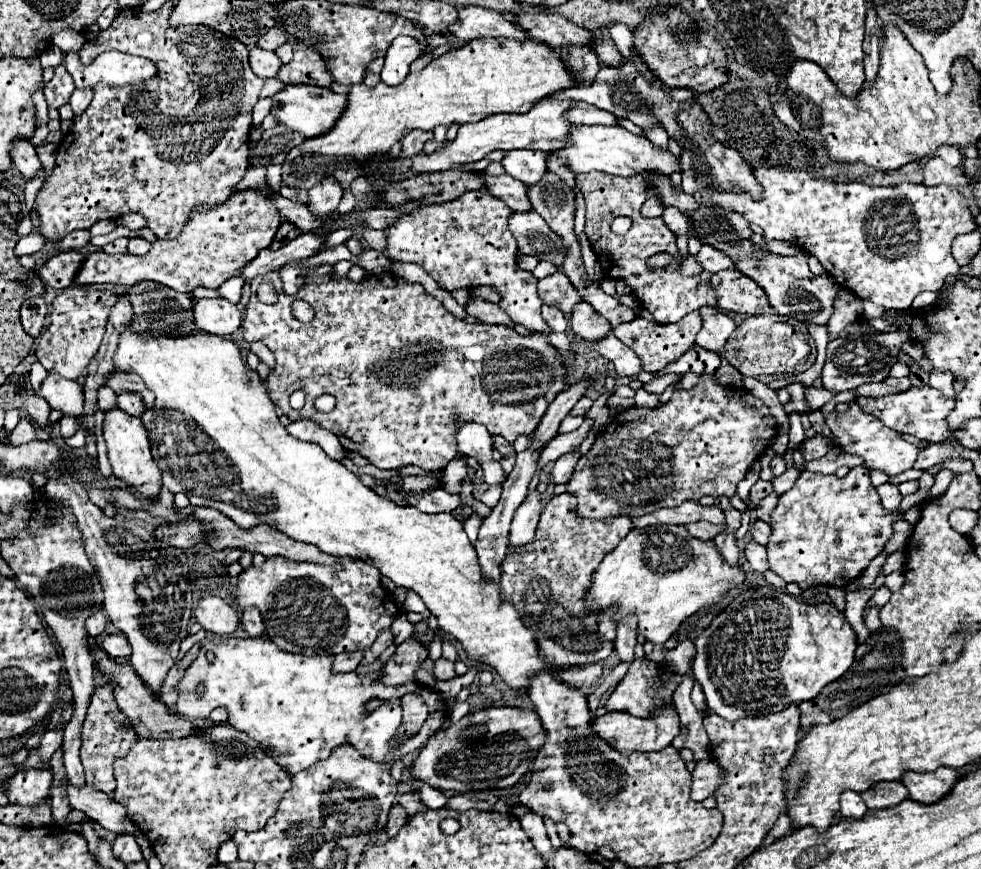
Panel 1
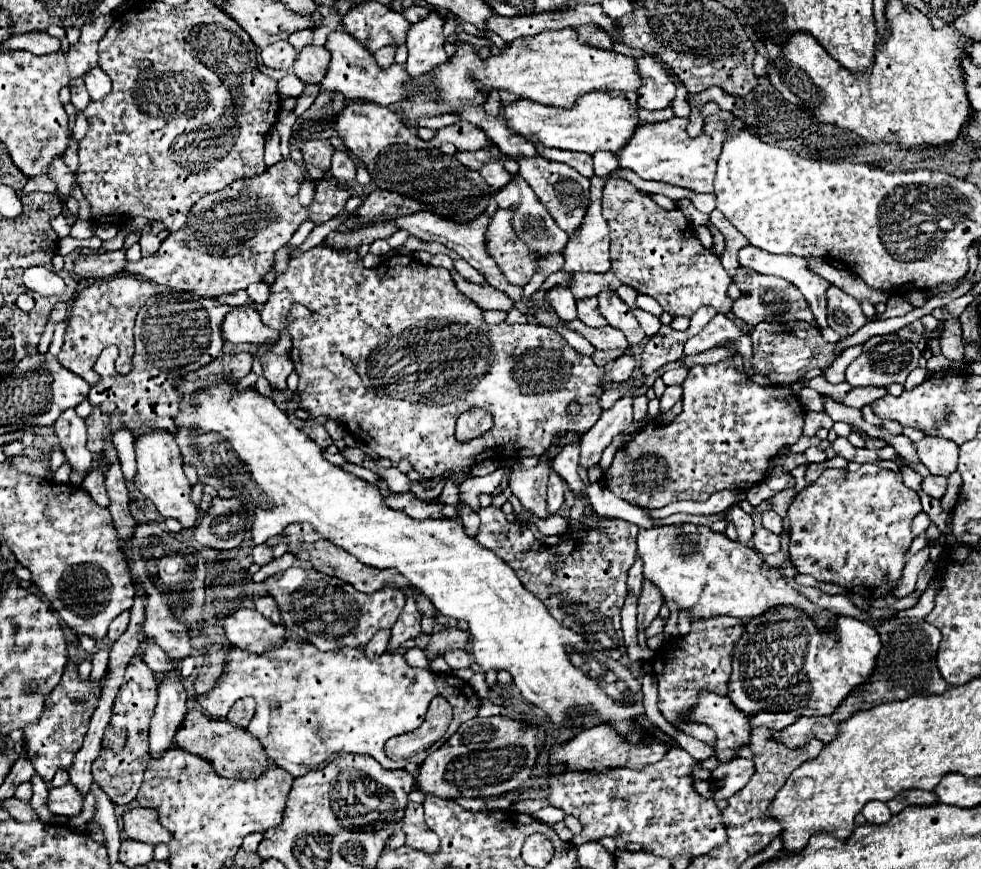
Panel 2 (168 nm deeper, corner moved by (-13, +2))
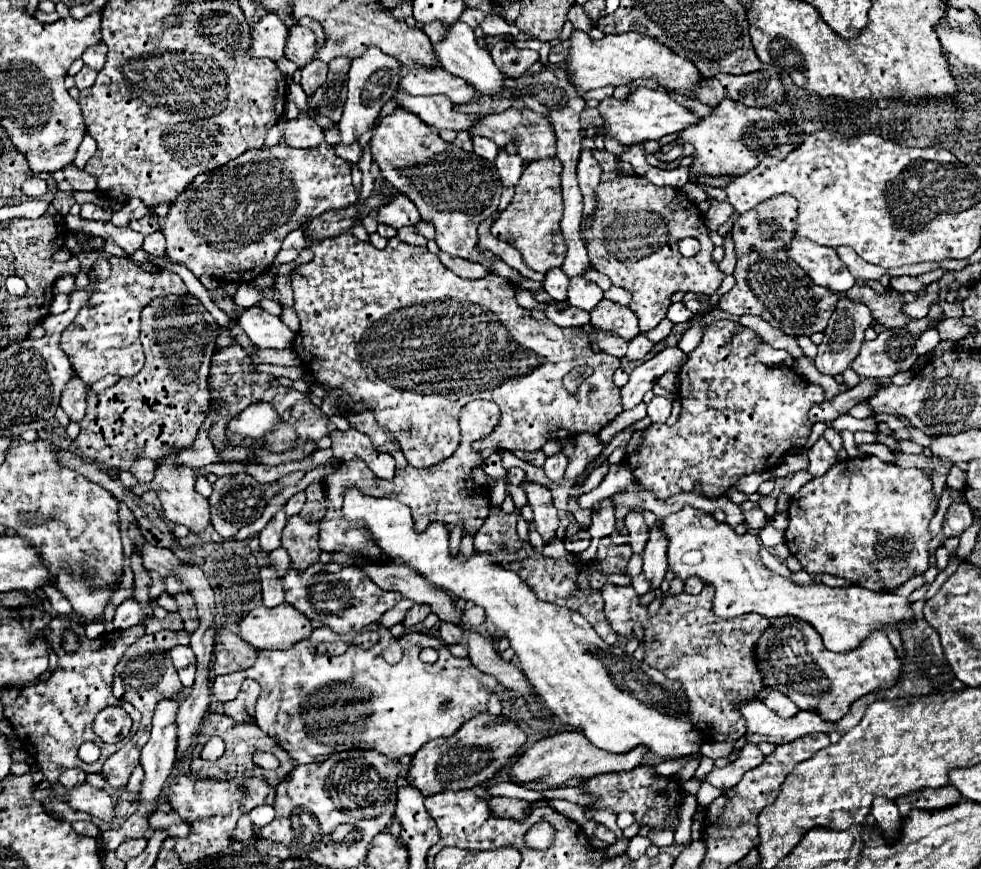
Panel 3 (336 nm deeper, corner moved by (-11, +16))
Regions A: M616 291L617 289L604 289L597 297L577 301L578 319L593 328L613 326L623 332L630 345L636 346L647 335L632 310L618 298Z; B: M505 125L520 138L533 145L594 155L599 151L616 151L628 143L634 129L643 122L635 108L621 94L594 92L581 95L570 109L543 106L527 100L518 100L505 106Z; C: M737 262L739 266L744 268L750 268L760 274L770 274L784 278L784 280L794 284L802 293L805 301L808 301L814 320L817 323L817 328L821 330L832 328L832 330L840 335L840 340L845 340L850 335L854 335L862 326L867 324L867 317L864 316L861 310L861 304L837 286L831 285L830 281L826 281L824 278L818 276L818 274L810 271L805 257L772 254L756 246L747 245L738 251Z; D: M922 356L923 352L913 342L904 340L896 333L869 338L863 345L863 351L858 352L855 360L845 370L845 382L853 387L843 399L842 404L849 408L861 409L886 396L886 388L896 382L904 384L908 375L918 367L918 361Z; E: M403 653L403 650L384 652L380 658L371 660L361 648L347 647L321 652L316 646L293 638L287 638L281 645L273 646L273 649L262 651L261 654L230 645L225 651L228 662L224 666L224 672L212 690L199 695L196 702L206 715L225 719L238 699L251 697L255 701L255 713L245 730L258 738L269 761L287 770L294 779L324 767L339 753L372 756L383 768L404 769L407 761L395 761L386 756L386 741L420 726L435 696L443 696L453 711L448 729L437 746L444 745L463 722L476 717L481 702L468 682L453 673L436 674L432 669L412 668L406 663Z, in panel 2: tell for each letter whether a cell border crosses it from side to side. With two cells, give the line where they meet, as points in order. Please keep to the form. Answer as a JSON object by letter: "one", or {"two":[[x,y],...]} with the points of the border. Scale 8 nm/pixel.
{"A":{"two":[[597,297],[599,313],[608,324]]},"B":"one","C":{"two":[[831,285],[825,292],[826,320],[829,327]]},"D":{"two":[[853,387],[874,385],[885,388]]},"E":"one"}

